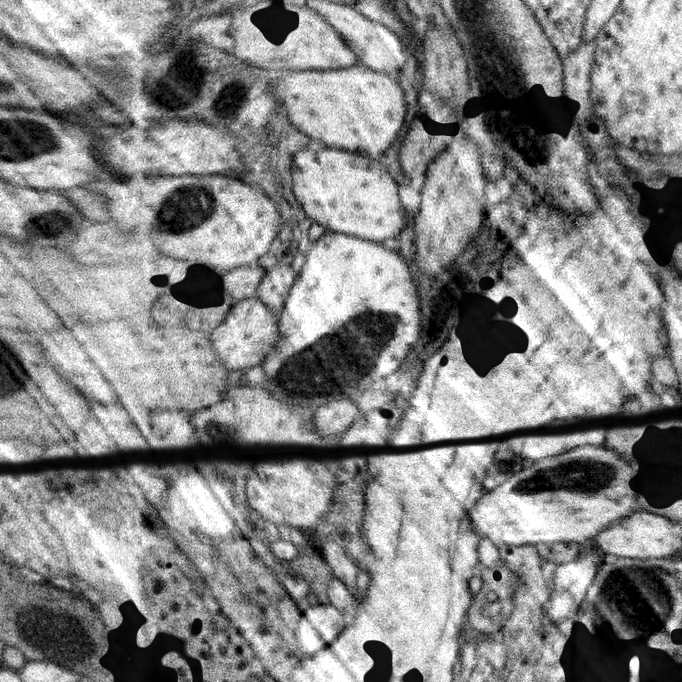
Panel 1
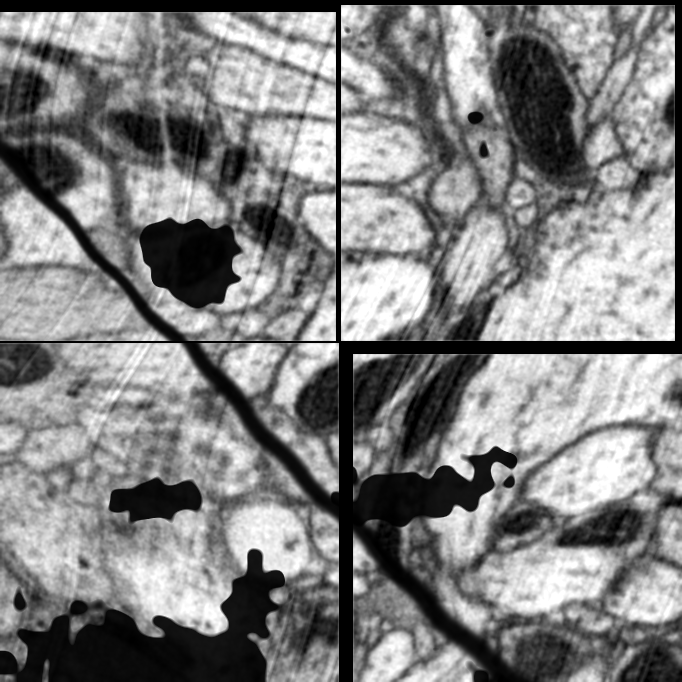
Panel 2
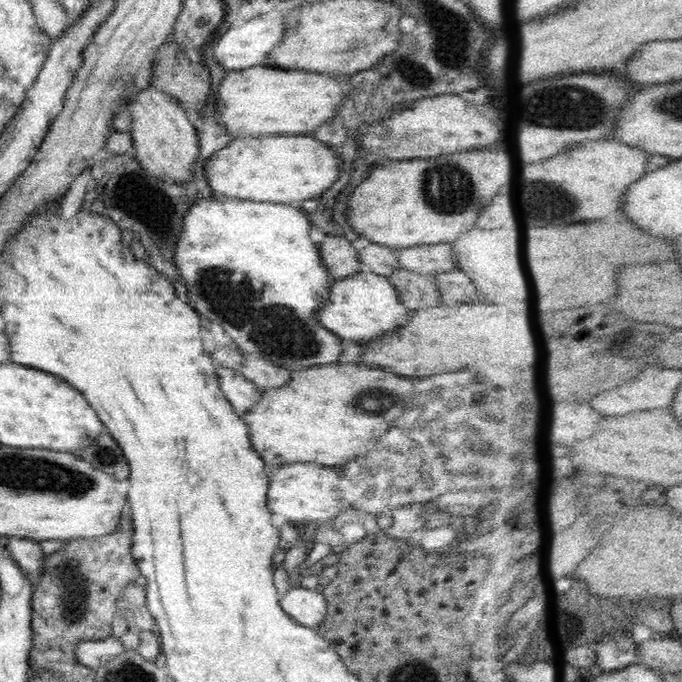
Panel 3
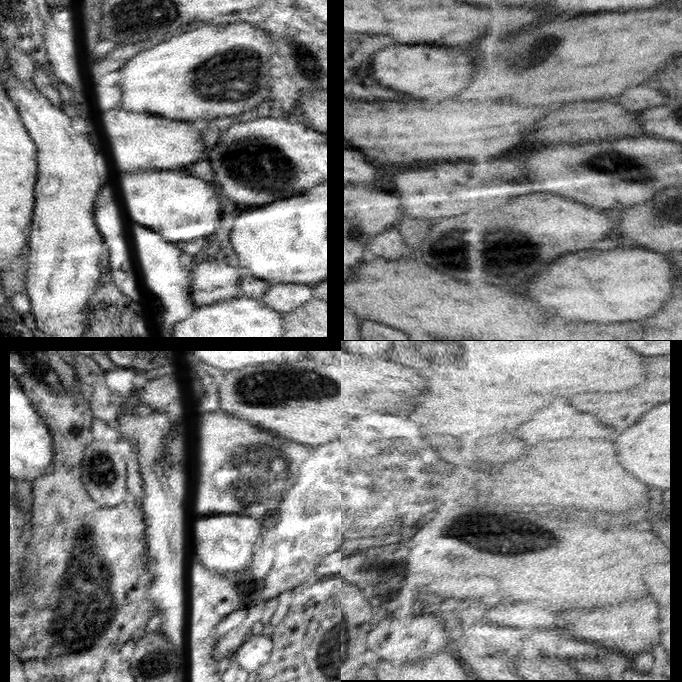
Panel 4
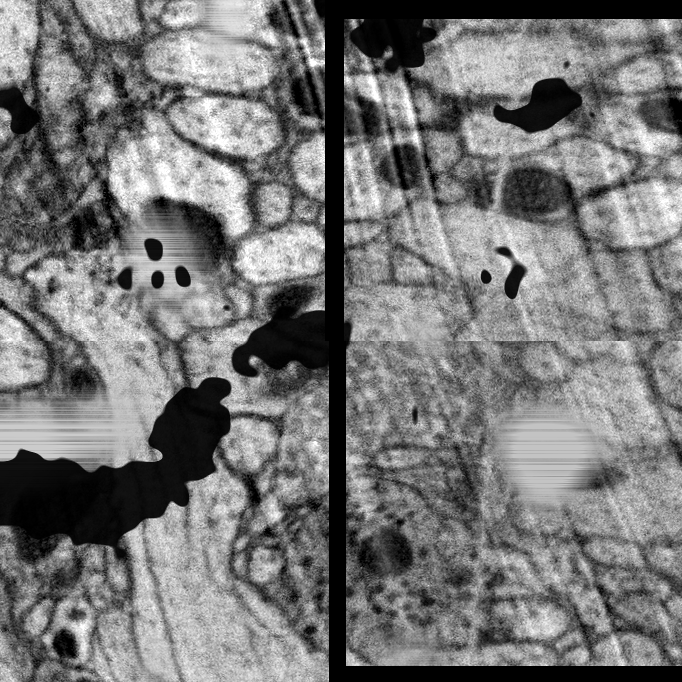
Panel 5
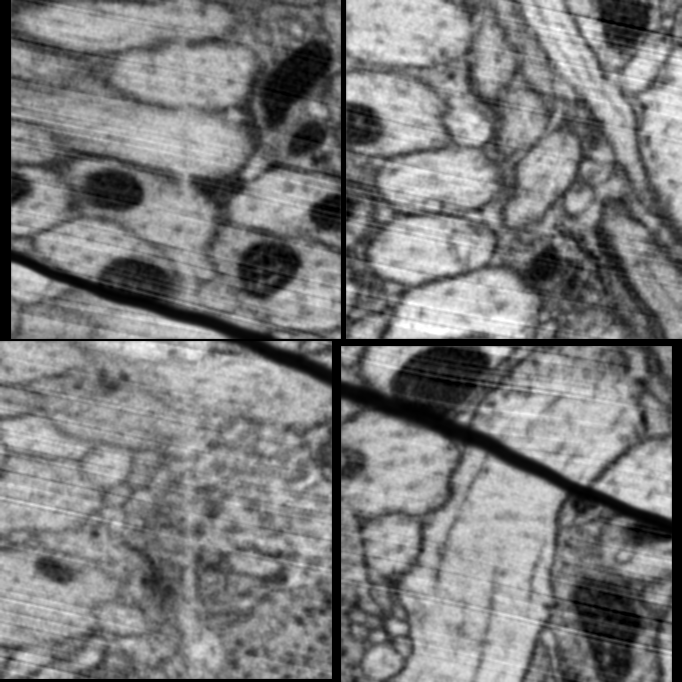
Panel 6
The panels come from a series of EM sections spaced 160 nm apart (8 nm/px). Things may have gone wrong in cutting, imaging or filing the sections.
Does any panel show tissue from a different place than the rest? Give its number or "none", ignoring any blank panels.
none

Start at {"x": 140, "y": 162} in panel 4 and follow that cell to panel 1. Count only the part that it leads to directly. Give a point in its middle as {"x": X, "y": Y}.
{"x": 358, "y": 109}

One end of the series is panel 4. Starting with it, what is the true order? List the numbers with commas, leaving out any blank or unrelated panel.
4, 5, 6, 3, 1, 2

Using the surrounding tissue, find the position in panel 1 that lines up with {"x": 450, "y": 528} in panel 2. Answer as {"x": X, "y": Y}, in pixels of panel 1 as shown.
{"x": 417, "y": 471}

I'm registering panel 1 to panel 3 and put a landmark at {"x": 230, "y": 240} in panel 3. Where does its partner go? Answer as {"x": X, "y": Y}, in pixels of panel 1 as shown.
{"x": 396, "y": 284}

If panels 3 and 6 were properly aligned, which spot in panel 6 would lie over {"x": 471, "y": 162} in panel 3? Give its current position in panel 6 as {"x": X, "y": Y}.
{"x": 225, "y": 246}

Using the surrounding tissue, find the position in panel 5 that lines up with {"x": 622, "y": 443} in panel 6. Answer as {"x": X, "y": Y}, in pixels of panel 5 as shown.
{"x": 37, "y": 311}

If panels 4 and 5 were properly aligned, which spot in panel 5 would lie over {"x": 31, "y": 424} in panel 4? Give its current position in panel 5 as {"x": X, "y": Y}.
{"x": 2, "y": 325}

